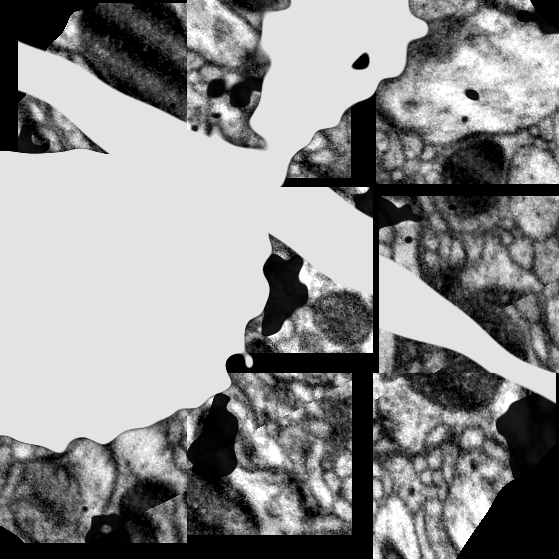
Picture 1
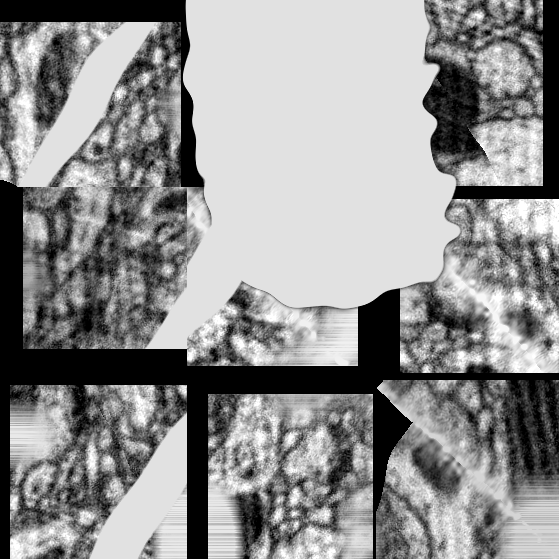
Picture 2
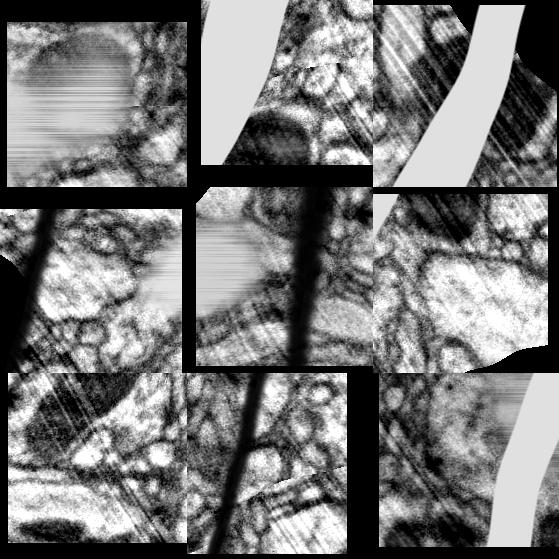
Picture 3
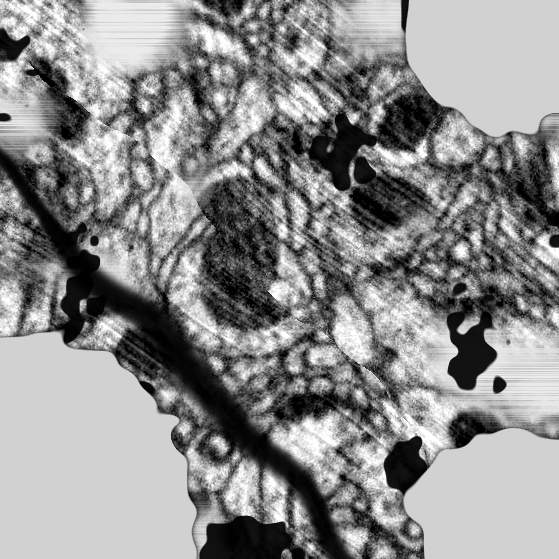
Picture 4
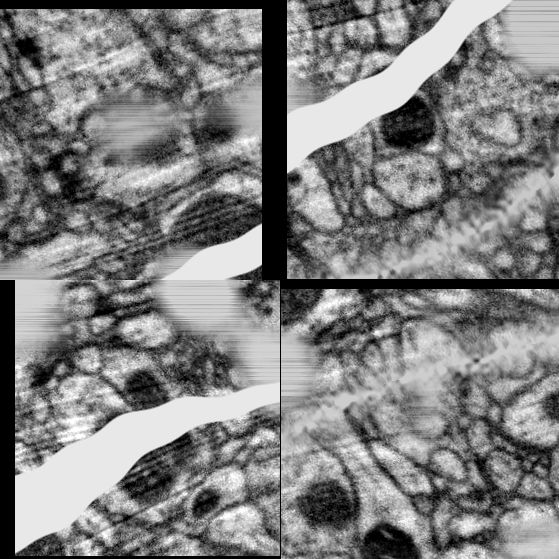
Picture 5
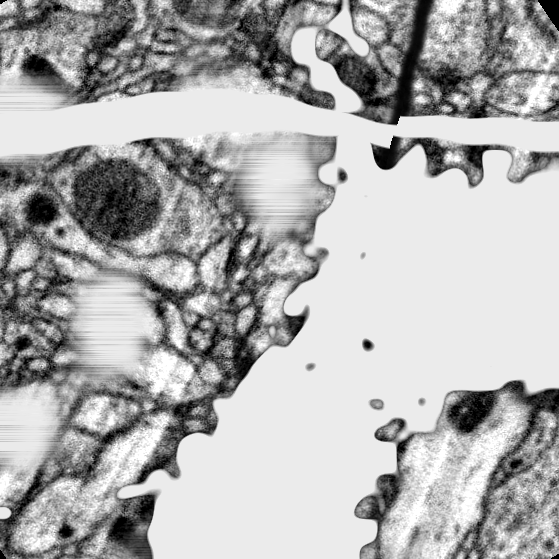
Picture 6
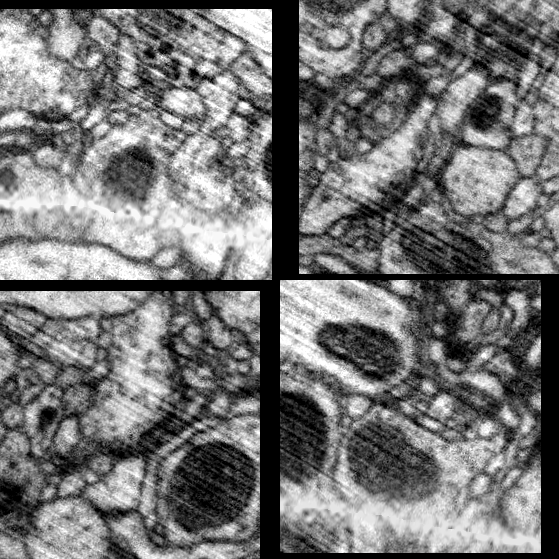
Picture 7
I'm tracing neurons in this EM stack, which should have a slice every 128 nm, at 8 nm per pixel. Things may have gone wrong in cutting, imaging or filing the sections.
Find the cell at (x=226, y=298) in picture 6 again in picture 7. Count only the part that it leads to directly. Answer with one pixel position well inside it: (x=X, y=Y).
(x=254, y=403)

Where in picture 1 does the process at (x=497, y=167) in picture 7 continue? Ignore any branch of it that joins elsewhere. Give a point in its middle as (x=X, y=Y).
(x=535, y=178)

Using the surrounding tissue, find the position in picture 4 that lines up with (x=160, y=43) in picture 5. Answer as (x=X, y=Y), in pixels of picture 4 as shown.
(x=83, y=165)

